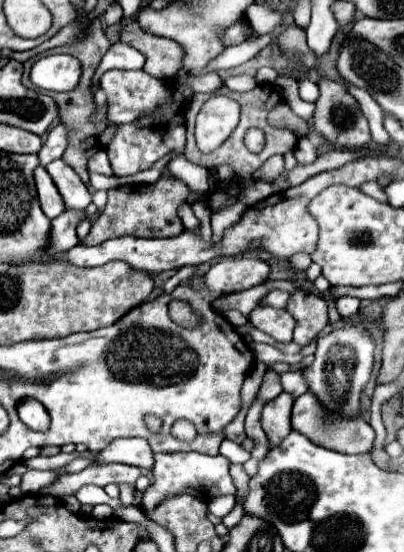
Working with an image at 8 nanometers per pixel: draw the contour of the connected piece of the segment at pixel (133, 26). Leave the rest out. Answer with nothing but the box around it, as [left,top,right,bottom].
[119,20,183,79]

